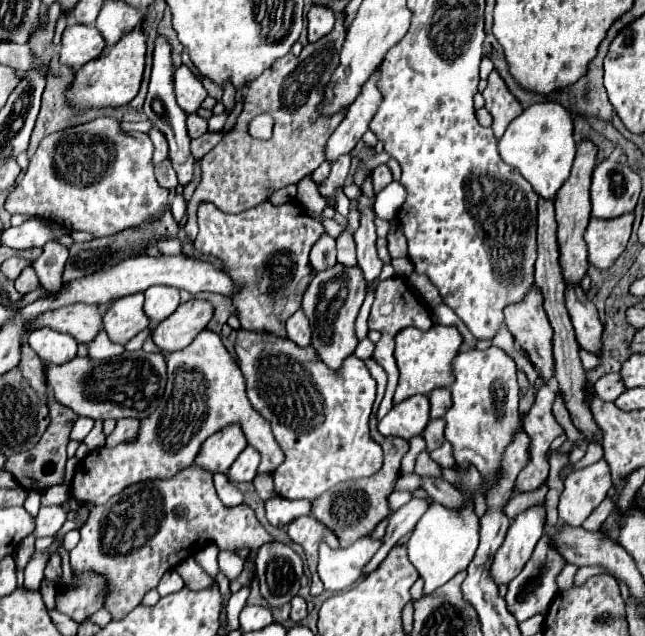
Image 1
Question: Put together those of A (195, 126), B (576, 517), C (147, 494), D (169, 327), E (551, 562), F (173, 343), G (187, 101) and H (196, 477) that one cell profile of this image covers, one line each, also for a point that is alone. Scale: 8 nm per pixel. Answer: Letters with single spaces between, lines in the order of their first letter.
A
B
C H
D F
E
G

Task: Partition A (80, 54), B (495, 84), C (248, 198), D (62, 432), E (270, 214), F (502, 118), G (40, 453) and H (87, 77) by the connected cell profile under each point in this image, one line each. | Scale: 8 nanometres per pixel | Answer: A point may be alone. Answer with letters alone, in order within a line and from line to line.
A
B F
C
D G
E
H

